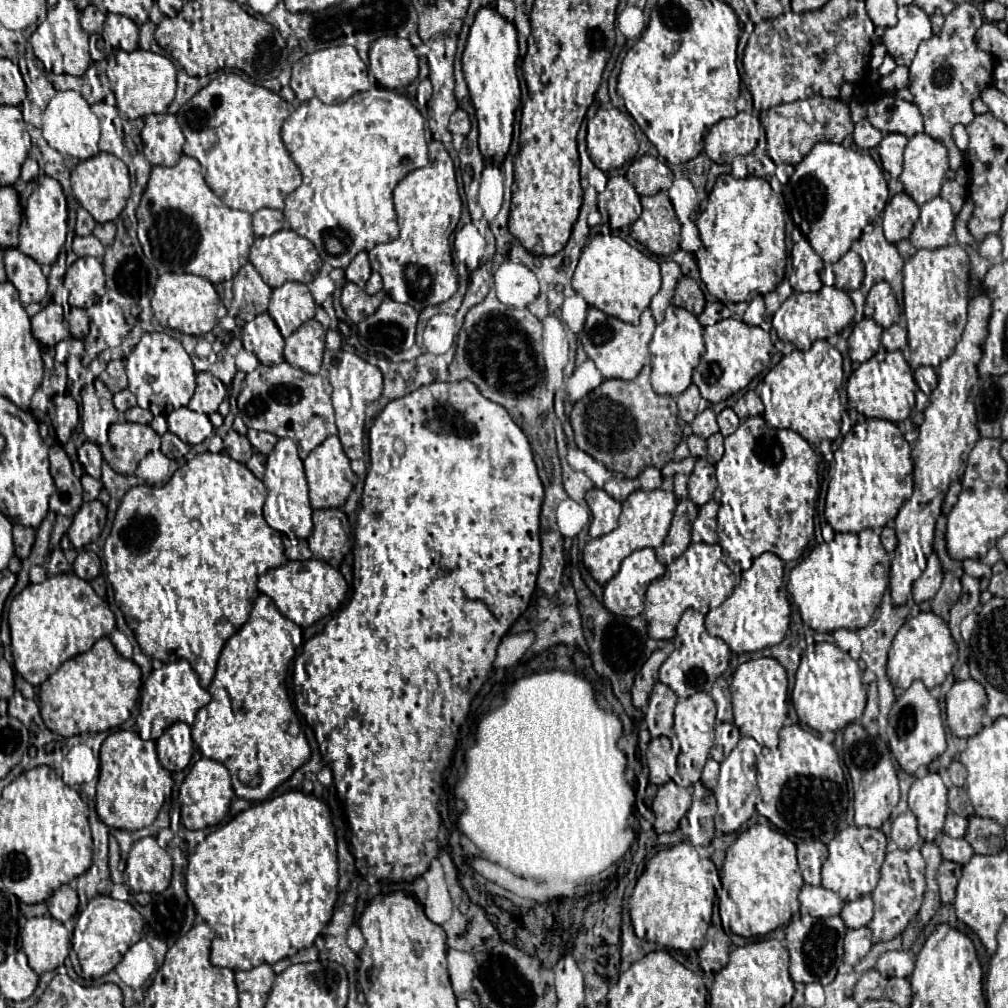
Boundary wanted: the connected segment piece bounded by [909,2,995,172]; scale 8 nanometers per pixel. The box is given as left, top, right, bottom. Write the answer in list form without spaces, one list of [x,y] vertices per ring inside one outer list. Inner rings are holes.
[[[973,2],[959,4],[951,14],[945,16],[941,32],[919,46],[917,56],[909,66],[909,90],[915,96],[915,106],[925,118],[925,132],[947,146],[949,166],[953,172],[963,166],[963,152],[955,146],[951,128],[957,122],[967,126],[975,118],[971,102],[981,96],[981,90],[993,84],[995,56],[977,46],[975,32],[979,28],[981,10]]]

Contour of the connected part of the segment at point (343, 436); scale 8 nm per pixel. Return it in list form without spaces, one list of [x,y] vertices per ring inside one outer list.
[[[325,350],[323,365],[319,374],[327,376],[327,380],[333,386],[333,408],[337,418],[337,430],[339,440],[343,444],[345,454],[355,460],[363,458],[363,438],[365,438],[365,408],[377,400],[383,392],[383,376],[377,366],[371,366],[357,354],[345,352],[345,350]]]

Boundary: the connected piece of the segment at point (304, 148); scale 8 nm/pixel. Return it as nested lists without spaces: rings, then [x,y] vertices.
[[[375,86],[367,92],[353,94],[341,104],[323,104],[319,98],[311,98],[285,120],[281,138],[303,174],[303,184],[285,200],[285,220],[293,232],[313,242],[323,262],[329,262],[333,268],[347,268],[359,252],[369,252],[373,246],[399,236],[393,190],[409,172],[429,163],[425,120],[405,96]]]

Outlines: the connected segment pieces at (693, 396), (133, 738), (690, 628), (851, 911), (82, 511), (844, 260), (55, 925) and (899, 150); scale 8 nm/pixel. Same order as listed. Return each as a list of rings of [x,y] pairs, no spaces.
[[[691,384],[683,394],[677,396],[677,408],[679,408],[679,418],[685,422],[693,422],[697,416],[697,406],[699,406],[701,394],[695,384]]]
[[[117,730],[101,746],[101,772],[97,784],[97,814],[109,828],[141,830],[151,826],[165,802],[165,784],[171,774],[159,764],[153,740],[141,740],[137,732]]]
[[[685,610],[679,624],[677,624],[677,636],[675,636],[675,650],[669,654],[669,658],[663,662],[659,670],[659,680],[667,684],[679,698],[689,698],[697,692],[711,692],[713,682],[727,670],[729,666],[729,646],[715,636],[709,636],[703,624],[703,614],[697,610]]]
[[[869,894],[847,902],[841,910],[841,918],[847,928],[861,928],[867,926],[873,918],[873,898]]]
[[[99,500],[85,502],[73,516],[73,524],[67,530],[71,544],[81,550],[87,544],[95,542],[105,526],[105,506]]]
[[[849,250],[847,254],[841,256],[839,262],[826,265],[821,274],[823,285],[835,286],[839,290],[851,292],[857,286],[861,286],[863,280],[863,260],[859,254],[855,254],[853,250]]]
[[[49,914],[29,918],[21,934],[23,952],[29,958],[29,966],[37,974],[51,972],[61,966],[69,956],[71,936],[73,934]]]
[[[885,134],[881,144],[877,146],[879,156],[881,156],[881,166],[893,176],[899,178],[901,168],[903,168],[903,150],[905,150],[907,138],[903,134]]]

